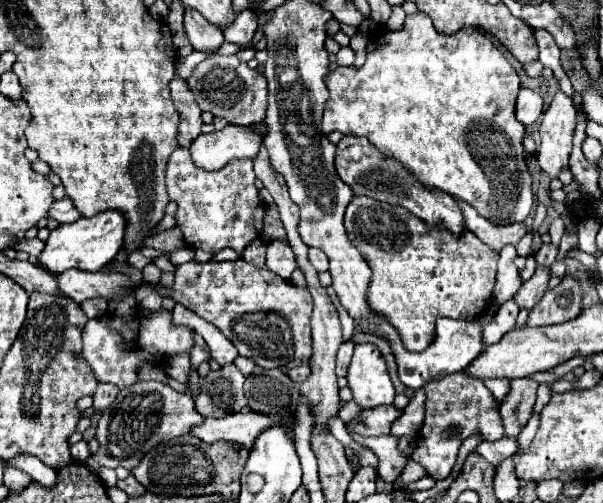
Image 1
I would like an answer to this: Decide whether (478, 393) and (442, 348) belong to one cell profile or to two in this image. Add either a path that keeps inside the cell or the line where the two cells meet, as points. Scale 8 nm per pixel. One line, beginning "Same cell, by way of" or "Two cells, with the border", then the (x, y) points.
Two cells, with the border (423, 388), (424, 386), (427, 386), (427, 383), (430, 383), (431, 381), (437, 379), (444, 379), (447, 375), (452, 375), (462, 370), (465, 371)

